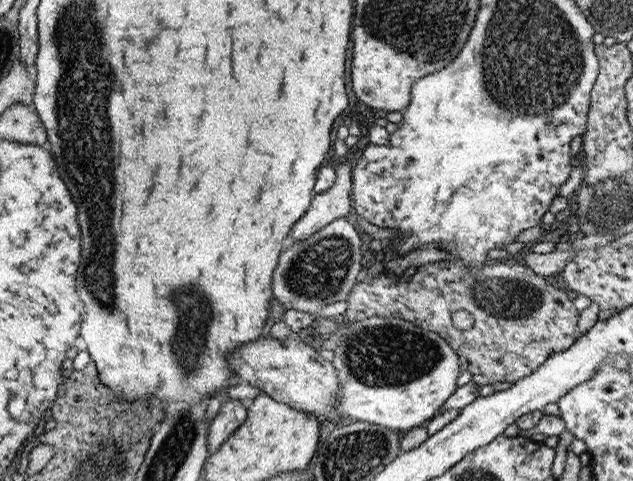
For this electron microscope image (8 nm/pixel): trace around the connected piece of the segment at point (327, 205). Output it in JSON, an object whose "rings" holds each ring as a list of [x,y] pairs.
{"rings":[[[353,159],[347,160],[336,170],[336,180],[331,189],[314,194],[309,209],[291,228],[289,242],[299,243],[335,219],[353,217],[352,187]]]}

